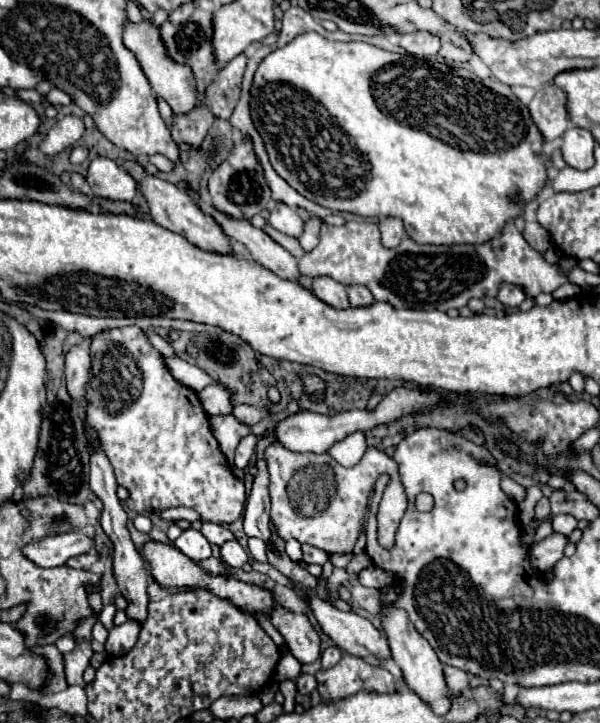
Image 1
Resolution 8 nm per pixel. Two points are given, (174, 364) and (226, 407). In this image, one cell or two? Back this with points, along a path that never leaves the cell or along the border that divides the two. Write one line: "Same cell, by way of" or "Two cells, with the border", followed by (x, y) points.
Two cells, with the border (197, 393), (199, 391), (202, 391), (206, 386), (221, 385)

